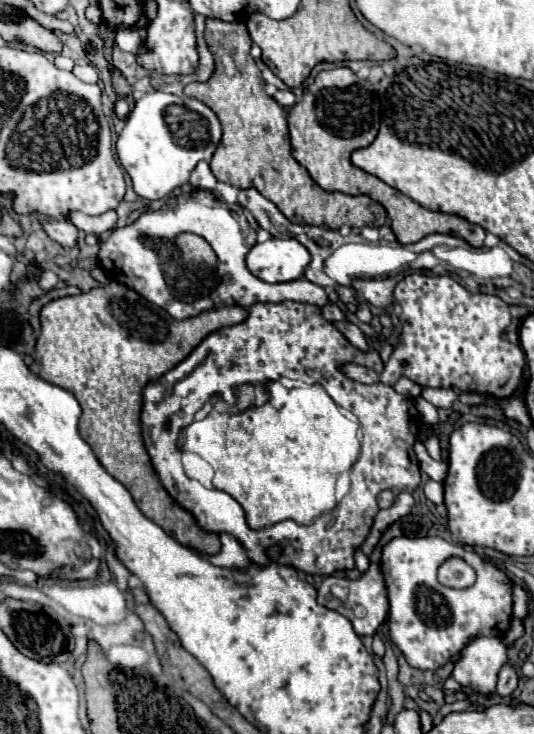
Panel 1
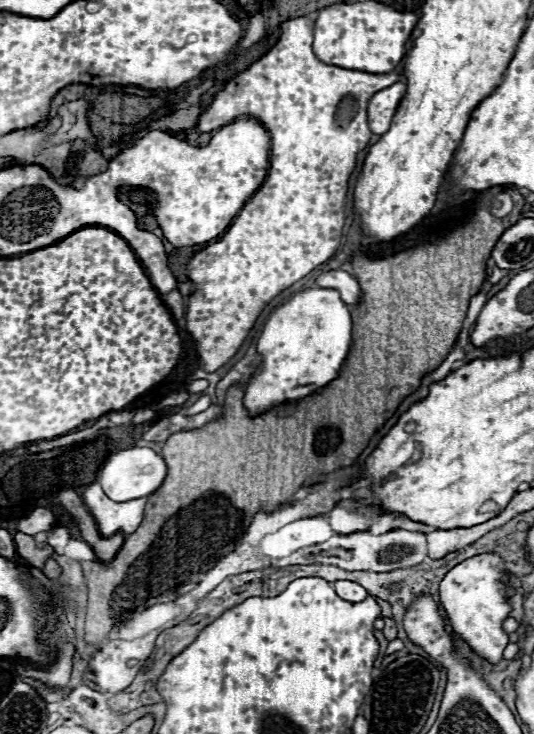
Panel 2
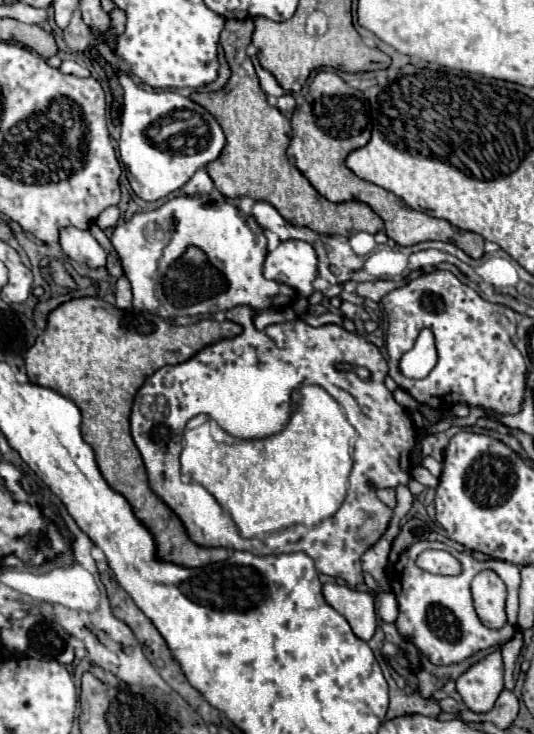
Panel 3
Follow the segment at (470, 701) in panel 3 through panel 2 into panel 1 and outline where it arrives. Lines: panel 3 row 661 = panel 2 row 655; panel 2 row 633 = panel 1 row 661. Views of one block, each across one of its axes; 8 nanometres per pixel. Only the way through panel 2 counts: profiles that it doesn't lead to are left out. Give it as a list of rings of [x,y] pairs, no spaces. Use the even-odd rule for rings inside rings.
[[[474,636],[454,662],[452,676],[462,686],[472,686],[478,692],[494,692],[498,670],[506,660],[506,646],[500,638]]]

